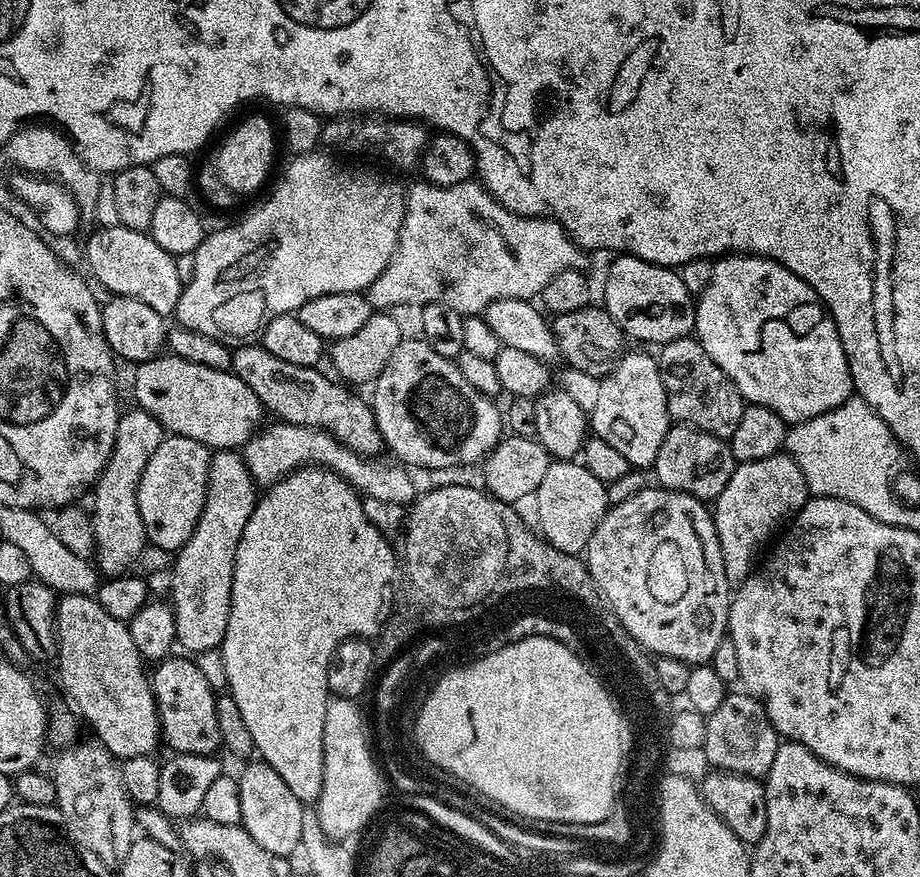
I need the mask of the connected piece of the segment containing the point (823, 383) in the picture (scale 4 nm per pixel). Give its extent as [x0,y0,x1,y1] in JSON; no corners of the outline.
[695,254,854,426]

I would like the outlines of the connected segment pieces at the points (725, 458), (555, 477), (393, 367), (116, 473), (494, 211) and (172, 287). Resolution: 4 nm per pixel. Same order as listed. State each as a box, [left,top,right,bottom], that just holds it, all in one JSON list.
[[654,423,737,502],[534,460,610,554],[371,339,502,469],[90,406,165,576],[366,179,589,316],[84,225,183,316]]

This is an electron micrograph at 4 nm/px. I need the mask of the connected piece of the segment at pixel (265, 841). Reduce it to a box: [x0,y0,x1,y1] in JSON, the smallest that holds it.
[238,762,305,857]

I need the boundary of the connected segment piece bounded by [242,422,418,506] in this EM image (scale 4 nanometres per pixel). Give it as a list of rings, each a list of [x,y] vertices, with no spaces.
[[[272,422],[269,428],[261,427],[255,436],[242,445],[242,455],[249,474],[260,486],[271,486],[298,468],[319,466],[337,472],[361,497],[378,498],[391,506],[411,505],[418,495],[416,484],[412,481],[413,473],[407,467],[396,462],[387,464],[384,458],[360,456],[320,428]]]

